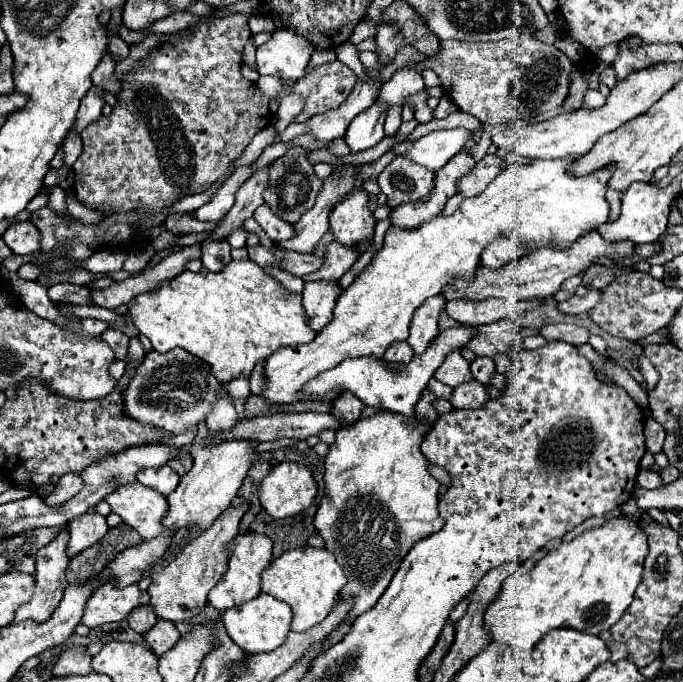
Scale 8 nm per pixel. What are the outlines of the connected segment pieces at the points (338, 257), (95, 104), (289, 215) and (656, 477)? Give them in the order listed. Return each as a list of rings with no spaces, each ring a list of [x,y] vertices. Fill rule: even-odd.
[[[329,243],[325,257],[323,257],[323,265],[319,267],[319,271],[309,273],[307,277],[303,277],[305,281],[315,281],[315,279],[333,279],[339,281],[341,275],[355,263],[355,259],[361,255],[359,249],[347,249],[339,243]]]
[[[93,85],[87,91],[87,95],[81,99],[77,121],[73,125],[75,131],[83,131],[83,127],[87,127],[91,121],[95,121],[95,119],[101,117],[101,109],[105,105],[105,93],[107,91],[103,87],[97,87],[97,85]]]
[[[291,147],[283,157],[279,157],[277,161],[271,163],[269,167],[269,187],[265,189],[263,197],[265,197],[265,205],[283,221],[295,225],[299,221],[299,217],[311,209],[311,205],[315,203],[315,197],[321,189],[321,179],[315,177],[313,173],[313,165],[307,161],[309,151],[305,151],[303,147]]]
[[[641,469],[639,471],[639,477],[637,477],[637,485],[643,487],[643,489],[659,489],[663,487],[663,479],[657,471],[651,471],[651,469]]]

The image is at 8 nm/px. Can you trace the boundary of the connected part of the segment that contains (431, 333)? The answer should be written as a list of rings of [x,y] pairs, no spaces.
[[[435,295],[427,299],[419,309],[415,309],[413,319],[411,319],[411,329],[407,343],[413,347],[415,353],[423,353],[427,345],[437,337],[439,333],[439,315],[445,309],[445,297]]]

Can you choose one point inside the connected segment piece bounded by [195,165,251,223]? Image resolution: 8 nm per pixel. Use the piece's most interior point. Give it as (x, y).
(222, 201)

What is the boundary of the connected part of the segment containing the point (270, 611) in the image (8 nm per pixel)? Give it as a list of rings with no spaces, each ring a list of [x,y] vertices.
[[[261,593],[259,597],[251,599],[249,603],[243,603],[239,607],[227,609],[223,613],[223,623],[229,633],[229,637],[245,651],[245,653],[269,653],[281,647],[289,635],[289,625],[291,625],[291,607],[267,593]]]

